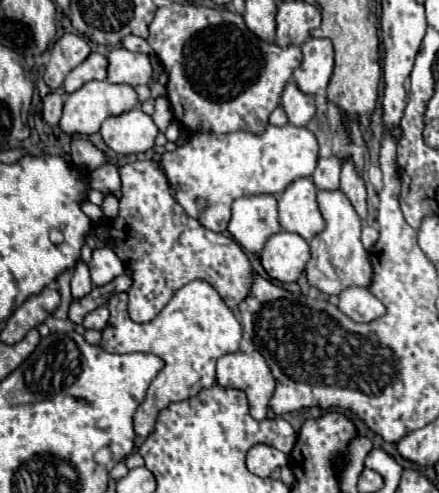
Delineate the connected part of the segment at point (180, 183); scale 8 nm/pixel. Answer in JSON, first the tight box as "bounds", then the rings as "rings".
{"bounds":[162,123,318,233],"rings":[[[286,123],[282,127],[268,125],[264,133],[254,135],[236,131],[226,135],[196,133],[174,153],[162,155],[162,165],[176,201],[184,211],[200,221],[206,229],[224,233],[230,221],[232,201],[244,195],[270,193],[280,195],[292,181],[310,177],[318,159],[318,141],[306,127]]]}

